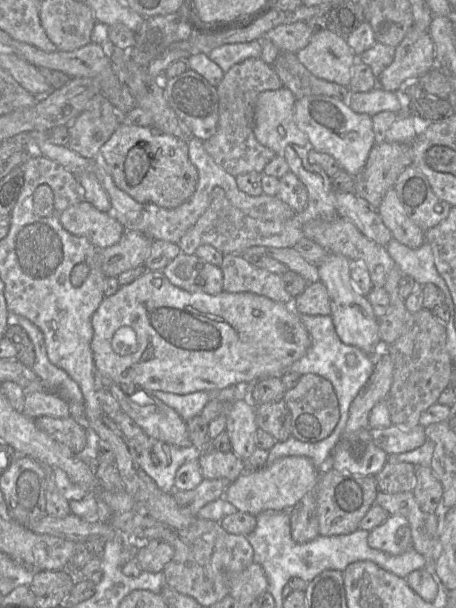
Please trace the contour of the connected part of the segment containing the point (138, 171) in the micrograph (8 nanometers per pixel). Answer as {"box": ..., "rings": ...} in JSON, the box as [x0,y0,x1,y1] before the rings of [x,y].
{"box":[99,121,198,209],"rings":[[[121,121],[101,146],[99,159],[115,185],[140,203],[153,203],[172,209],[195,192],[198,172],[188,154],[187,138],[177,138],[152,126],[137,126]]]}

